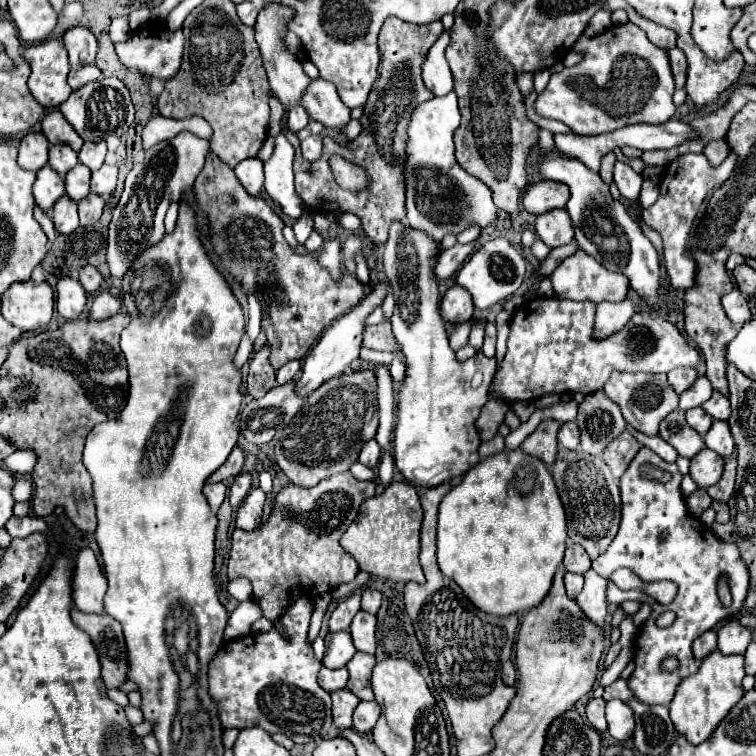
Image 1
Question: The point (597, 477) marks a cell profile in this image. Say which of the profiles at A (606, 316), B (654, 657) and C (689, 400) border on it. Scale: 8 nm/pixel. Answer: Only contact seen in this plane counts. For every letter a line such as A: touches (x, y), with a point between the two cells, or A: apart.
A: apart
B: touches (619, 522)
C: apart

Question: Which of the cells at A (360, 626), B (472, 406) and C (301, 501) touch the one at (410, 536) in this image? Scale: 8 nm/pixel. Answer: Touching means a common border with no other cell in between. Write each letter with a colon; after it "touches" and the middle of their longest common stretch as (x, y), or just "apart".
A: apart
B: touches (410, 482)
C: touches (347, 528)

